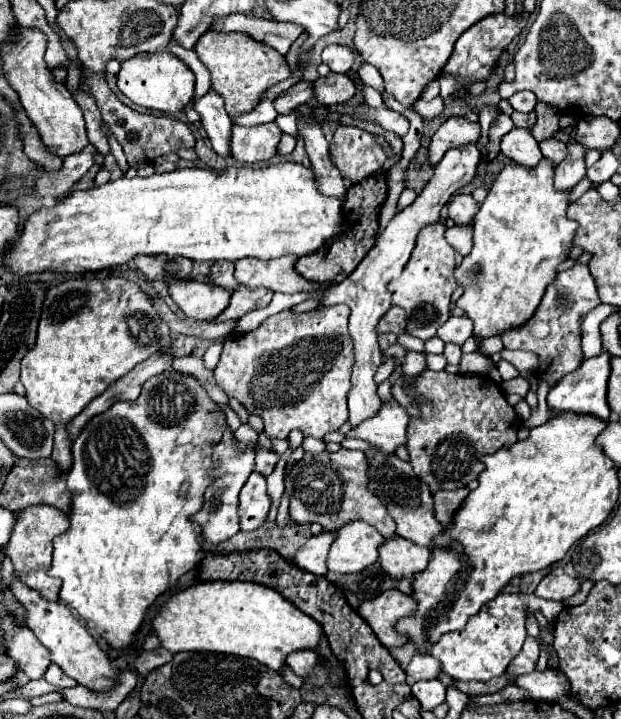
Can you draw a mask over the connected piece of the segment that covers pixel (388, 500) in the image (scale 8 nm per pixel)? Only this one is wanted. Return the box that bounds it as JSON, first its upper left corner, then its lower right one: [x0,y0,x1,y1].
[364,445,444,547]

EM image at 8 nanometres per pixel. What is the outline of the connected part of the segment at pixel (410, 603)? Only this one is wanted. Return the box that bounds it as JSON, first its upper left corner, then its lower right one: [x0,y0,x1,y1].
[358,589,414,647]

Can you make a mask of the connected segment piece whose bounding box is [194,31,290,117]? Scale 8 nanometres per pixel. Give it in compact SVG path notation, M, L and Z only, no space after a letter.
M204 33L200 43L196 43L194 51L202 59L202 63L212 73L212 89L226 97L226 111L230 117L252 111L258 103L258 97L272 85L290 77L290 69L286 57L282 57L276 49L266 43L252 41L250 35L244 33Z

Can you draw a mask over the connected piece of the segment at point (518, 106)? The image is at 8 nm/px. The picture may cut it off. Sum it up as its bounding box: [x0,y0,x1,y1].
[510,91,536,113]

